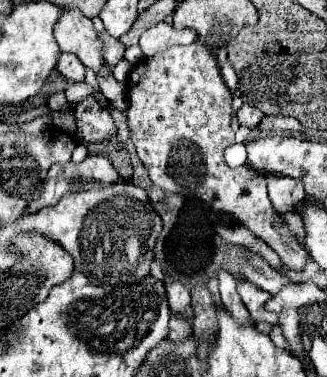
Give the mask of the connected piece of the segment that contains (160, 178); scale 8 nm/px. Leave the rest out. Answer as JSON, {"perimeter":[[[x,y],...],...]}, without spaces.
{"perimeter":[[[190,43],[184,47],[170,47],[162,51],[162,55],[154,55],[152,59],[140,61],[128,77],[128,127],[132,133],[132,141],[136,145],[138,157],[144,163],[152,183],[162,191],[172,191],[178,195],[188,193],[188,197],[200,199],[208,203],[214,211],[234,215],[242,225],[246,225],[256,237],[266,241],[282,259],[288,269],[300,271],[306,263],[306,251],[300,243],[290,235],[284,227],[284,219],[276,213],[268,199],[266,179],[258,171],[250,167],[228,167],[224,161],[224,151],[234,143],[234,131],[230,127],[232,121],[232,93],[226,87],[216,57],[202,45]]]}

